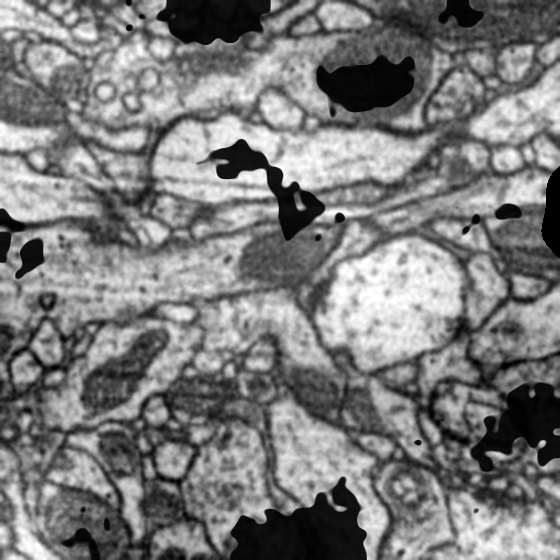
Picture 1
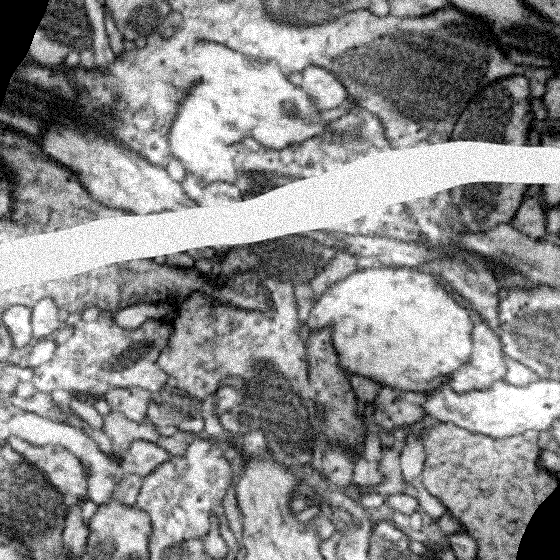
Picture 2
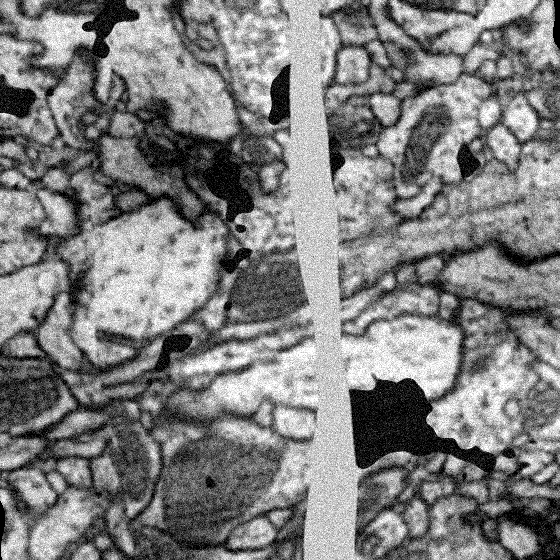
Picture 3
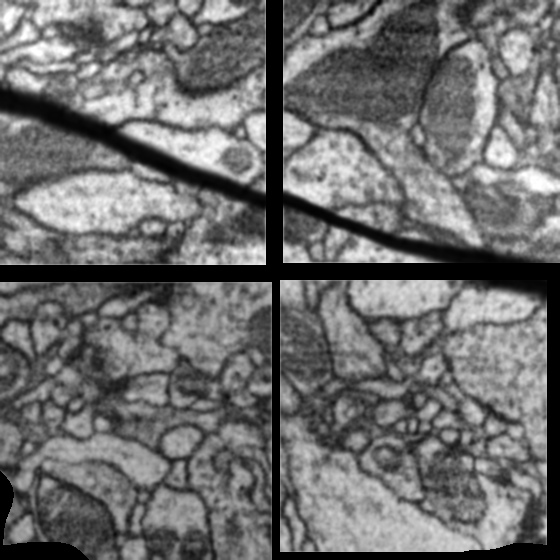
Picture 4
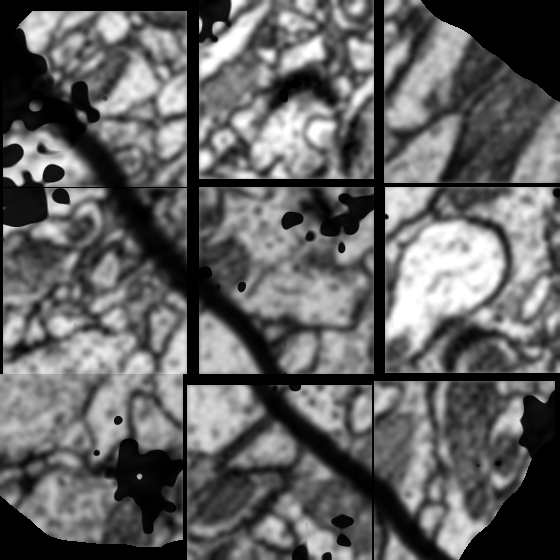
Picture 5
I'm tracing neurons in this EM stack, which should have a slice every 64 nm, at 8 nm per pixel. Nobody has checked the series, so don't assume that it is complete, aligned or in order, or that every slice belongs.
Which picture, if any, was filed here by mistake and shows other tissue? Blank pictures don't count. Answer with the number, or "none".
none

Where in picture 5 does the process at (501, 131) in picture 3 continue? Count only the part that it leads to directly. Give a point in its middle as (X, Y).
(362, 57)

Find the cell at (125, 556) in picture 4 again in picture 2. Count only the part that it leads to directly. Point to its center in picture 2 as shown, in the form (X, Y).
(76, 534)

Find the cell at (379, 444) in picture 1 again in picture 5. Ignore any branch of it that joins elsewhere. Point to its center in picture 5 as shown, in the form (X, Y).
(105, 273)

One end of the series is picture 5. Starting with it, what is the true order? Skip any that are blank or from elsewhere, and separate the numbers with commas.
5, 4, 2, 3, 1

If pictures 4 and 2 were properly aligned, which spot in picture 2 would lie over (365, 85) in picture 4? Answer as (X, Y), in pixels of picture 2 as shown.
(410, 77)

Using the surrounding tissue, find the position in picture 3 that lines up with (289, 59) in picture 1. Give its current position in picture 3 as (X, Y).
(296, 480)

